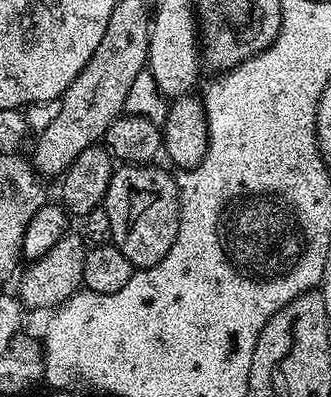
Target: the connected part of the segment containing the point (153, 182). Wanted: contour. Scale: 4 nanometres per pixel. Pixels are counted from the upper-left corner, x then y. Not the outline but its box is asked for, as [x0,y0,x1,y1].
[102,164,180,269]

